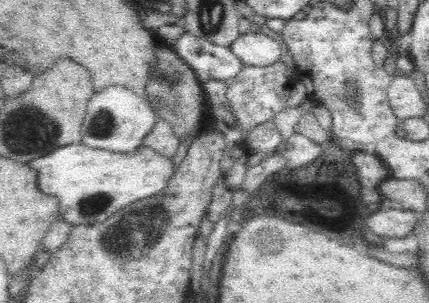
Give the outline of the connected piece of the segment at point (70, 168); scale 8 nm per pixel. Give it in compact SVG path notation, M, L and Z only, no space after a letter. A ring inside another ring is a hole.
M72 144L54 149L27 162L37 171L37 184L42 193L59 200L61 219L73 227L90 225L108 219L112 214L135 201L156 195L173 176L172 157L164 157L145 145L130 153L114 153Z

